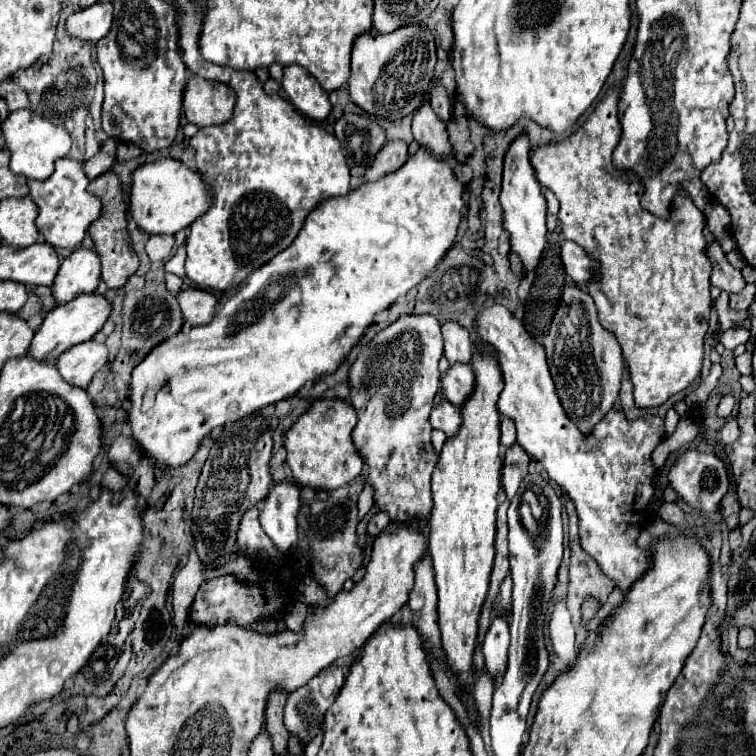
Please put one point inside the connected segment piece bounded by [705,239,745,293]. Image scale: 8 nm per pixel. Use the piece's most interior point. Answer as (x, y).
(724, 276)

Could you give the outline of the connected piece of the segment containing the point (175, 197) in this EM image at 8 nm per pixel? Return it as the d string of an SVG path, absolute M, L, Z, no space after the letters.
M161 157L153 163L141 165L133 173L129 211L133 221L149 235L175 235L189 227L199 215L207 213L211 201L211 187L205 185L203 175L199 175L197 169L189 169L179 159Z

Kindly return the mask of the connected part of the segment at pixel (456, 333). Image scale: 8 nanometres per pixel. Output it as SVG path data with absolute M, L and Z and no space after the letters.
M441 325L445 339L445 357L449 365L453 363L471 363L473 343L469 339L469 331L461 325Z

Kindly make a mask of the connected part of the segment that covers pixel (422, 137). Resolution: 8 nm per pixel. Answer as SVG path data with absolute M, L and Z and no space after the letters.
M423 101L413 115L413 137L433 155L449 155L453 151L445 121L431 109L431 103L427 101Z

